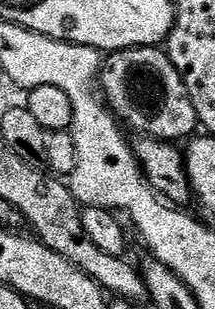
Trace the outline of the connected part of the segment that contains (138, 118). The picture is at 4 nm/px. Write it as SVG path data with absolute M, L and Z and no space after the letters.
M142 47L110 52L102 64L99 85L112 112L126 126L129 124L137 135L181 143L181 140L184 142L198 132L199 122L191 95L187 95L187 87L171 63L168 52L160 48Z

